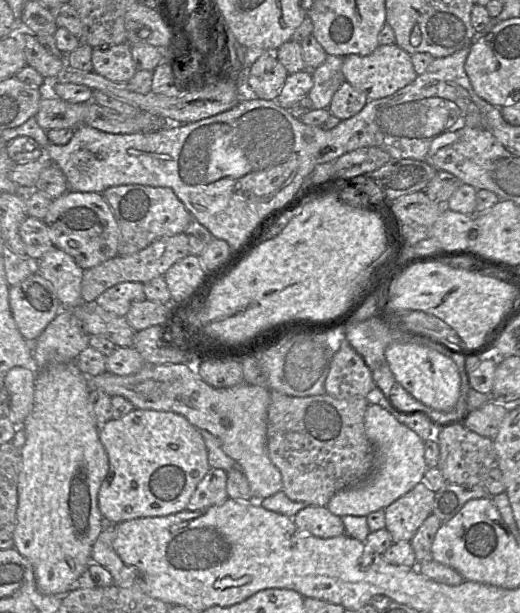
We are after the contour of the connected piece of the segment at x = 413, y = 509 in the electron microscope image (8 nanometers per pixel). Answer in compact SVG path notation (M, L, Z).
M422 481L384 509L385 529L394 542L410 541L432 514L435 492Z

